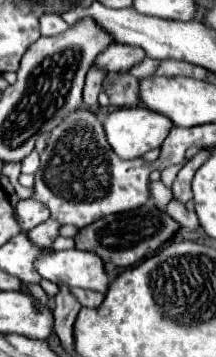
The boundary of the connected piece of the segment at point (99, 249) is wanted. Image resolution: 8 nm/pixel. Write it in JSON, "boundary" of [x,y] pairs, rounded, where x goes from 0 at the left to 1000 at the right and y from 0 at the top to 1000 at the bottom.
{"boundary":[[[681,566],[634,594],[579,594],[569,605],[523,599],[505,611],[468,611],[468,616],[375,639],[338,672],[347,672],[347,695],[431,706],[477,734],[523,734],[532,745],[588,751],[588,745],[625,745],[681,711],[727,706],[819,650],[819,639],[829,633],[819,633],[819,622],[801,622],[801,611],[782,611],[764,594],[727,588],[708,577],[708,566]]]}

